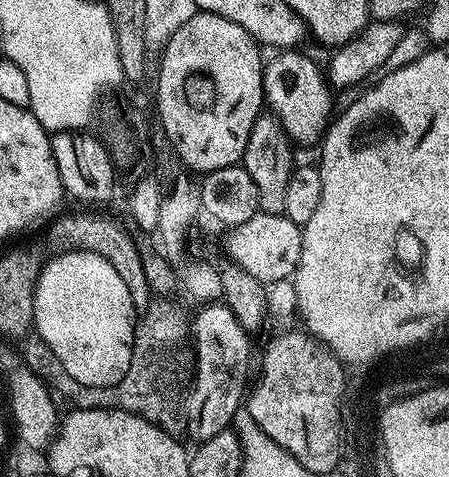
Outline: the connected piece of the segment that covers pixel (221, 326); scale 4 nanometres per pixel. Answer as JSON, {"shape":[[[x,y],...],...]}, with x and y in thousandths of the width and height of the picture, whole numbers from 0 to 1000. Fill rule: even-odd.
{"shape":[[[494,633],[454,642],[443,662],[430,669],[430,725],[439,751],[450,753],[443,769],[441,811],[434,813],[432,834],[421,851],[416,912],[434,918],[437,931],[465,925],[465,916],[483,916],[483,908],[508,901],[521,889],[523,868],[537,857],[546,836],[541,809],[550,803],[550,759],[559,753],[559,719],[555,696],[523,669],[523,658]]]}

